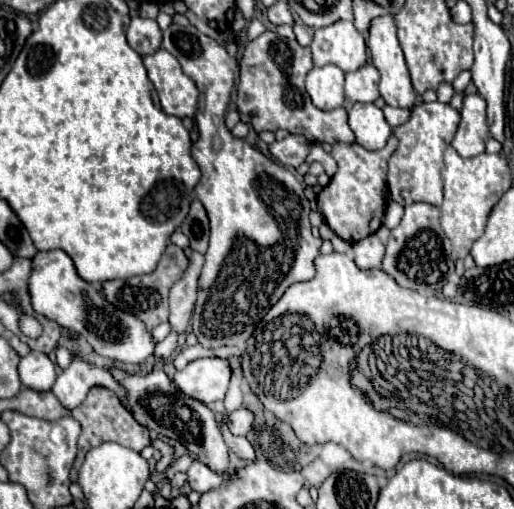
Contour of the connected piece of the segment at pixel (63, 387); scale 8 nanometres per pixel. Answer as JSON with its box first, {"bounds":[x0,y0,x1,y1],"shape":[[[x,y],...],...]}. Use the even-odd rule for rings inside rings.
{"bounds":[52,353,127,409],"shape":[[[74,353],[76,359],[70,363],[68,369],[64,369],[54,387],[52,393],[58,397],[58,401],[68,409],[76,409],[88,395],[88,391],[96,385],[102,385],[113,391],[124,405],[127,405],[127,391],[123,385],[115,381],[108,371],[94,367],[92,363],[84,361],[78,353]]]}

